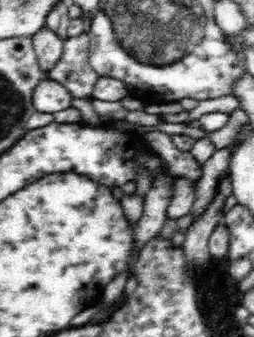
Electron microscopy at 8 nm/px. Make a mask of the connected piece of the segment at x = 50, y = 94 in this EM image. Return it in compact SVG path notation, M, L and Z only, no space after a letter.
M46 78L38 84L32 95L34 109L40 113L54 114L72 107L73 97L65 86Z

